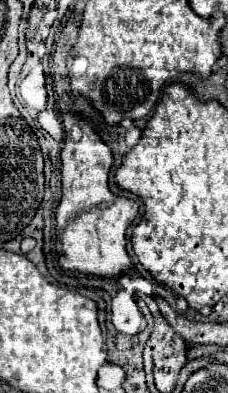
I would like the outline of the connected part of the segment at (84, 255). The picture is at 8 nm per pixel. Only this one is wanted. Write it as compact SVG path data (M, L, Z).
M73 114L63 116L65 144L61 150L61 202L55 212L55 228L59 228L61 250L59 264L63 270L77 270L83 274L95 274L103 278L115 278L127 274L133 262L125 250L127 228L137 218L139 206L129 198L117 198L111 194L107 180L113 164L109 146L95 134L89 122L75 118Z

